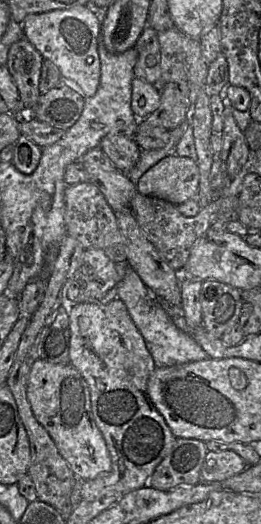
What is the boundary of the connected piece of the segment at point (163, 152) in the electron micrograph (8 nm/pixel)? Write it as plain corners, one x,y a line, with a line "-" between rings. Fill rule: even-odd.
191,106
190,108
188,108
188,111
186,113
186,120
175,129
170,130
170,139
169,142
165,145
165,147
156,150
140,151
140,156
137,163
127,174
128,178
131,180
132,183
136,184
140,177
147,170
149,170
152,166
154,166
163,158
169,155
175,155
176,145
184,134
185,130
188,128
188,126
192,124
193,114
194,106

